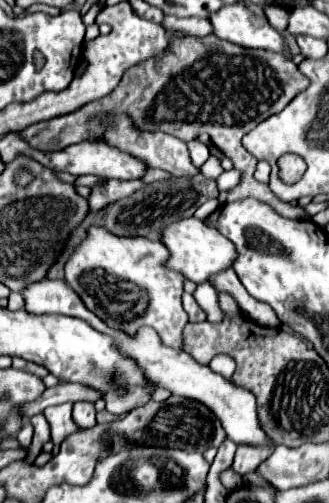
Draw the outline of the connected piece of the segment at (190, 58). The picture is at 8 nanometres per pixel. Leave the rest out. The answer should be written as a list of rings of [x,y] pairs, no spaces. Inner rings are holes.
[[[212,33],[206,35],[206,37],[192,37],[192,35],[174,37],[174,39],[170,39],[170,45],[164,51],[164,57],[160,57],[160,65],[134,65],[134,67],[126,69],[126,73],[122,75],[118,87],[112,93],[104,95],[102,99],[96,99],[96,101],[90,101],[90,103],[82,105],[80,109],[76,109],[76,113],[72,111],[72,113],[62,115],[62,117],[54,117],[54,119],[48,119],[48,121],[28,125],[26,129],[18,131],[18,135],[34,149],[60,151],[60,149],[64,149],[72,143],[80,143],[82,137],[86,137],[86,141],[88,141],[90,137],[100,137],[104,133],[104,129],[100,125],[92,123],[92,115],[98,113],[98,111],[106,111],[106,113],[112,113],[112,115],[114,113],[126,113],[126,115],[132,117],[136,129],[140,129],[140,131],[164,131],[164,133],[170,133],[170,135],[180,137],[184,141],[192,141],[196,135],[208,133],[212,137],[212,143],[228,159],[232,159],[234,169],[238,169],[242,173],[240,175],[241,183],[238,186],[230,191],[219,193],[218,201],[220,204],[246,197],[254,197],[258,201],[264,201],[264,203],[272,205],[282,217],[288,217],[288,219],[306,219],[308,217],[310,219],[310,215],[304,209],[300,211],[298,207],[292,207],[290,203],[280,201],[268,189],[268,185],[258,183],[254,179],[253,173],[258,161],[240,145],[240,139],[248,131],[252,131],[260,121],[268,119],[270,115],[280,113],[292,101],[292,97],[300,89],[304,89],[304,85],[308,85],[308,79],[304,79],[304,75],[298,73],[298,67],[282,53],[274,53],[274,51],[266,51],[266,49],[246,49],[246,47],[234,45],[230,41],[218,39]],[[166,53],[174,53],[174,67],[168,61],[164,61],[164,67],[162,67],[162,59],[166,59]]]

